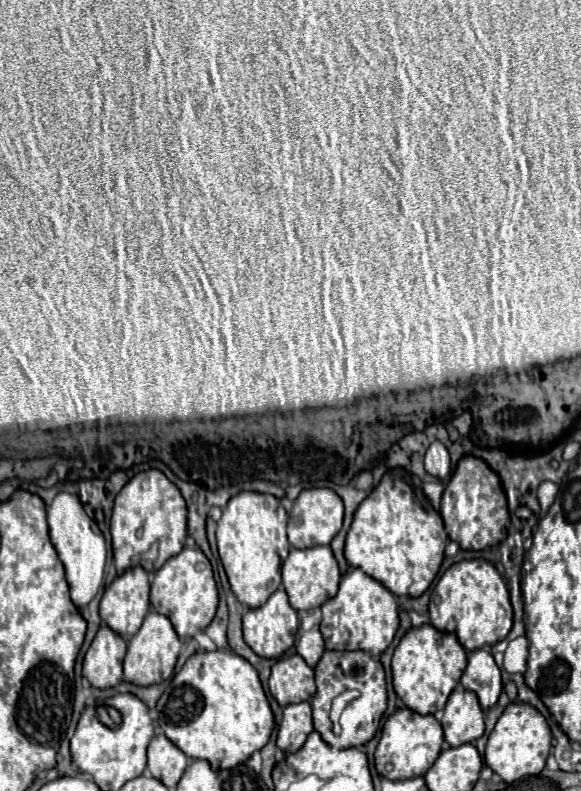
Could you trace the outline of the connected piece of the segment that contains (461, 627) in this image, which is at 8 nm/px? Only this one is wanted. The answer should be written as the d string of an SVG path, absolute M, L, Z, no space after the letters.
M471 559L455 563L441 575L441 579L433 589L429 603L431 625L443 633L455 633L459 643L467 651L475 651L485 645L495 645L497 641L503 641L507 637L513 625L511 601L501 601L501 599L505 599L505 581L489 561Z

